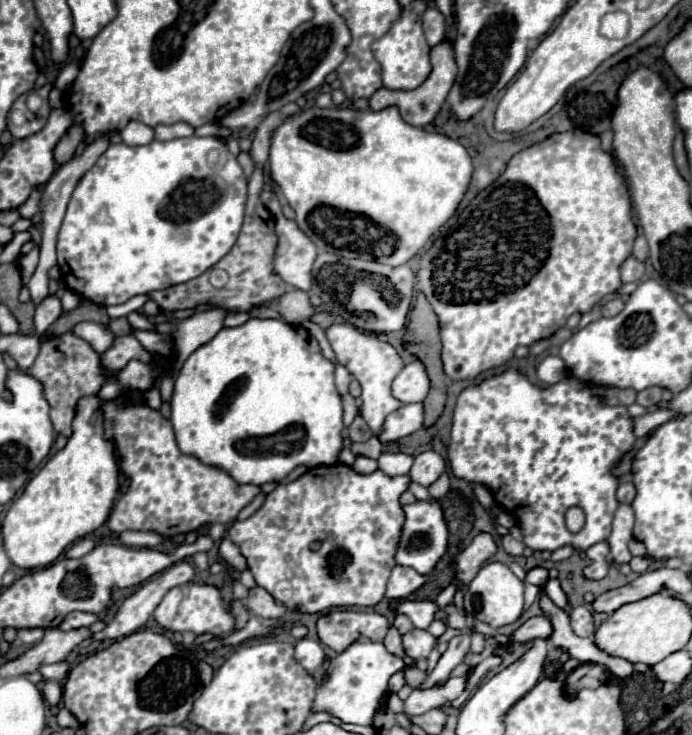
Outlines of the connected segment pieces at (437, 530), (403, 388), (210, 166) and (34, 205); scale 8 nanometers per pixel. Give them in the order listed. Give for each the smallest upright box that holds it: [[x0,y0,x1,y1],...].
[[397,498,449,574],[393,360,429,404],[57,138,247,304],[19,190,41,218]]

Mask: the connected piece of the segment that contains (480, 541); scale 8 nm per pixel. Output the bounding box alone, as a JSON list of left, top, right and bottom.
[455,534,495,592]

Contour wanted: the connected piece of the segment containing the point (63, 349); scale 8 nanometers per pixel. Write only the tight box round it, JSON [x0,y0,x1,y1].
[29,332,105,436]

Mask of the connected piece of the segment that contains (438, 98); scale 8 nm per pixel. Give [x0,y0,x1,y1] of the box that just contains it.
[369,42,457,126]

